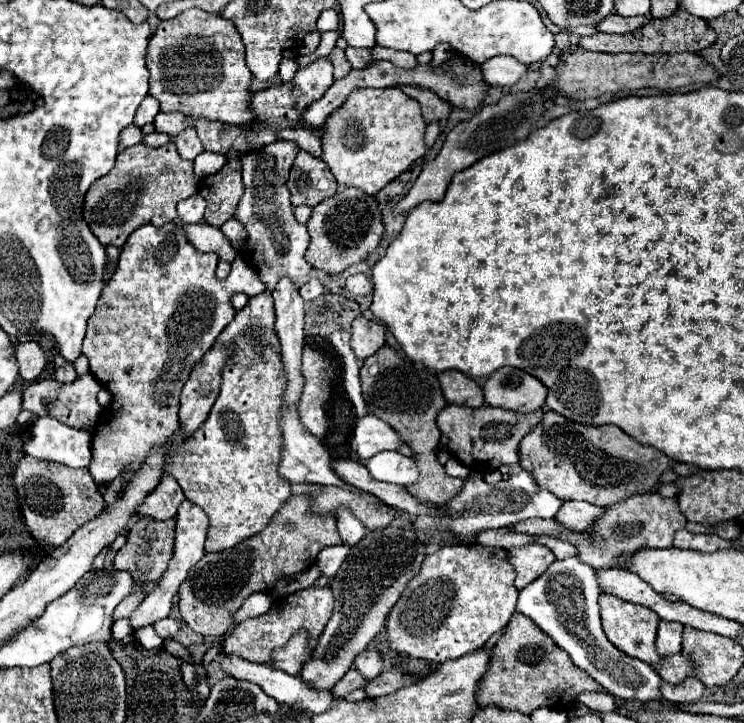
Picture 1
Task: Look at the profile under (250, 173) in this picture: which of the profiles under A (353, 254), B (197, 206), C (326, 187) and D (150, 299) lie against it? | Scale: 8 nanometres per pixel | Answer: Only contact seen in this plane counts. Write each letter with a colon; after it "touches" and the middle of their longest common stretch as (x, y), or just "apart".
A: touches (307, 247)
B: apart
C: touches (287, 179)
D: touches (253, 269)

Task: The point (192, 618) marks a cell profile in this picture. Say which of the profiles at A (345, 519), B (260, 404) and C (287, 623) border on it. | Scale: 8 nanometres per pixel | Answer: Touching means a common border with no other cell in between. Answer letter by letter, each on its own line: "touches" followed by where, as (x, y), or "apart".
A: touches (338, 531)
B: touches (250, 535)
C: touches (226, 633)

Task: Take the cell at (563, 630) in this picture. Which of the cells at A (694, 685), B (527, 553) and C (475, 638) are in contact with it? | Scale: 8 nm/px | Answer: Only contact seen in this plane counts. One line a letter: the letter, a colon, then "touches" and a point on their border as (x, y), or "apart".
A: touches (662, 693)
B: touches (538, 577)
C: touches (516, 601)

